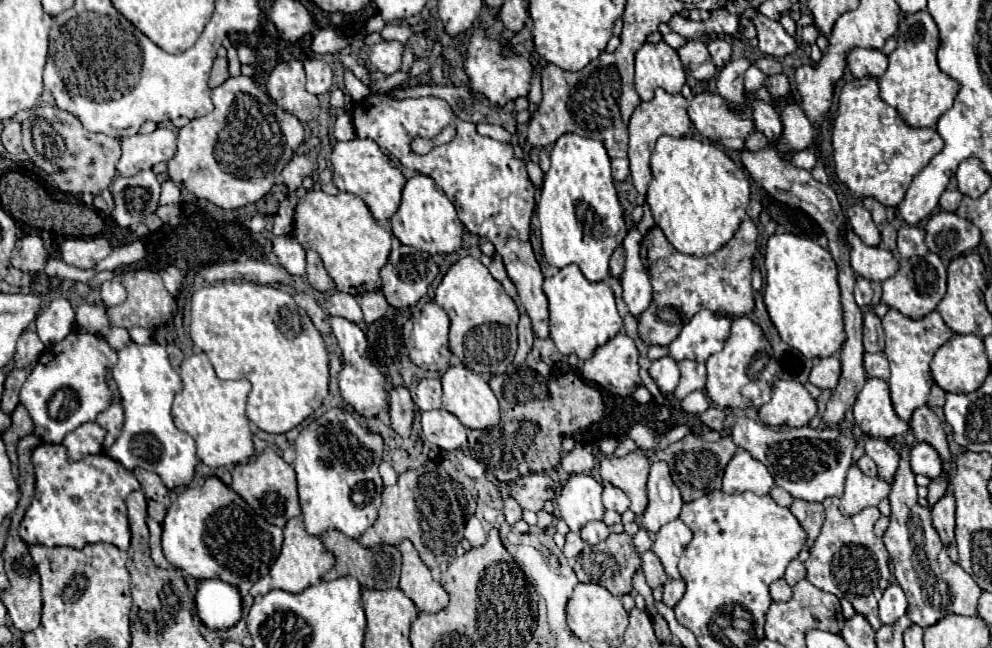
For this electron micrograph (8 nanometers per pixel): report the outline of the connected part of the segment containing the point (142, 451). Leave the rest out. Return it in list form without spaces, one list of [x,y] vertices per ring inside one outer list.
[[[157,342],[145,346],[129,344],[119,352],[119,360],[111,368],[111,376],[117,382],[121,394],[125,424],[121,436],[109,448],[109,456],[127,470],[143,468],[155,472],[169,490],[175,490],[185,488],[193,480],[199,460],[195,456],[195,440],[189,434],[177,430],[173,424],[171,404],[173,396],[181,392],[183,380],[179,374],[181,362],[179,368],[171,364],[169,346],[161,346]]]

